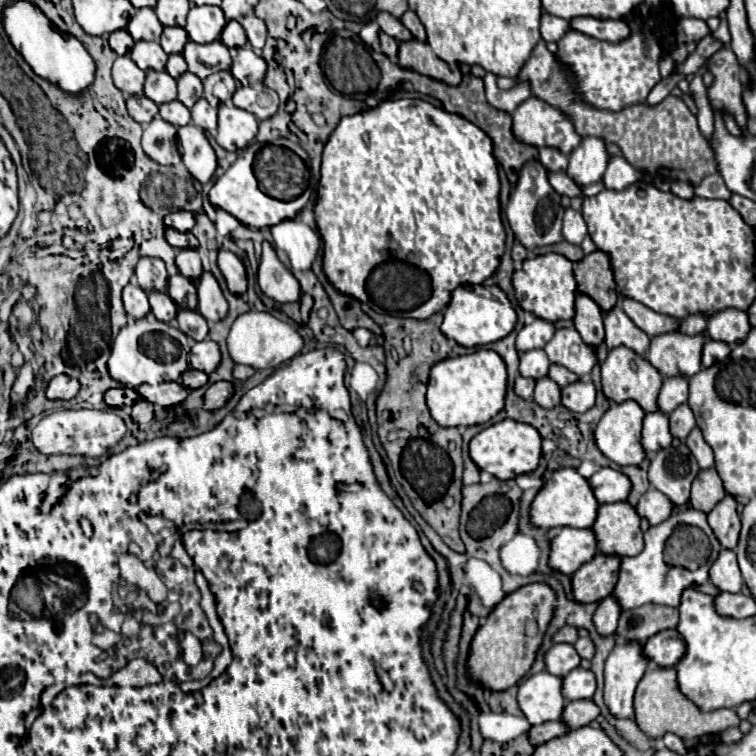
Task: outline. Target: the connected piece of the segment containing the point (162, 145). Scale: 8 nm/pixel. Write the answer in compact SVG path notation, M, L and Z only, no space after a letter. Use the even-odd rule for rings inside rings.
M156 116L142 134L142 148L144 152L156 160L158 164L170 166L170 164L180 164L182 158L176 148L176 128Z

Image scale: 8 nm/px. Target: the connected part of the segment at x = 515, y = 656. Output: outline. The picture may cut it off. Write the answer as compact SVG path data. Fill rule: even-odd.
M528 584L504 596L504 600L488 614L486 624L480 626L472 638L466 674L474 684L488 690L506 690L530 670L552 618L554 600L554 590L546 584Z

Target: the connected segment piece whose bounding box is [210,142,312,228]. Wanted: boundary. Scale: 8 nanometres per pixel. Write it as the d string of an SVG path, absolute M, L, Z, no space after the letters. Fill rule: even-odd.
M252 142L248 144L246 148L240 150L238 154L238 160L214 182L214 186L210 188L210 202L216 206L216 208L222 208L226 212L230 212L234 218L238 218L242 224L246 226L254 226L254 228L266 228L266 226L274 226L282 220L288 220L288 218L294 218L302 208L304 204L307 204L311 198L312 190L306 189L305 192L294 198L294 200L276 200L276 198L270 198L268 194L264 194L260 188L258 188L258 181L254 172L252 172L252 160L254 160L254 154L258 152L258 142Z

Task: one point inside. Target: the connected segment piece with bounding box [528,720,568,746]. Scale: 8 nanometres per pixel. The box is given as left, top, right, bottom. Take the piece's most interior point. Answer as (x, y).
(542, 733)

